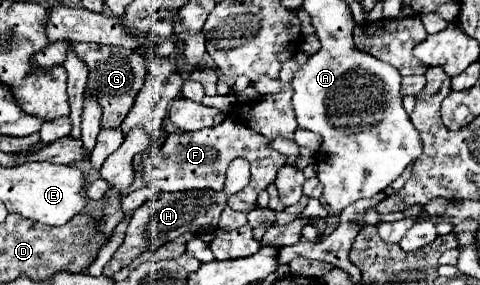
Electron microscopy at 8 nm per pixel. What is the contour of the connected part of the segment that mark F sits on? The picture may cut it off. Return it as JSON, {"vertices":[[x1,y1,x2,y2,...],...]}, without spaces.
{"vertices":[[225,118,223,124,205,128,201,132,183,132,169,134,165,144,157,154,145,156,141,164,143,180,159,192,185,192,185,190,223,190,225,188,225,170,233,158,245,158,251,162,251,182,241,190,229,196,229,208,241,210,249,214,257,208,257,194,273,184,279,168,287,164,287,158,271,148,271,140,245,128,245,124,237,124,235,120]]}

